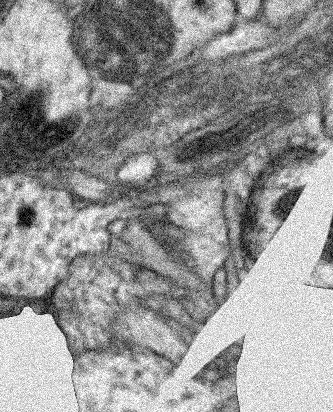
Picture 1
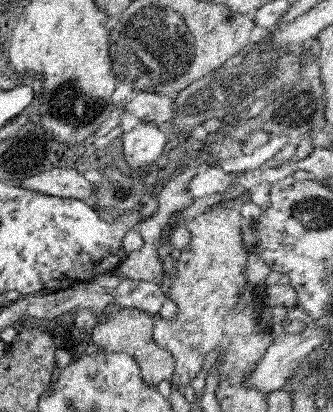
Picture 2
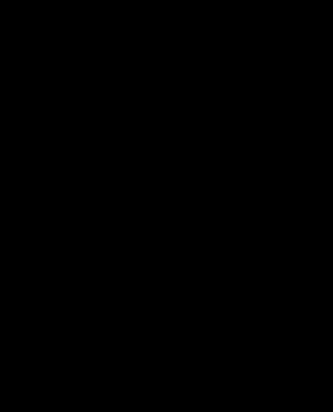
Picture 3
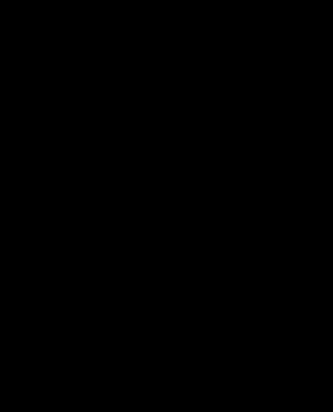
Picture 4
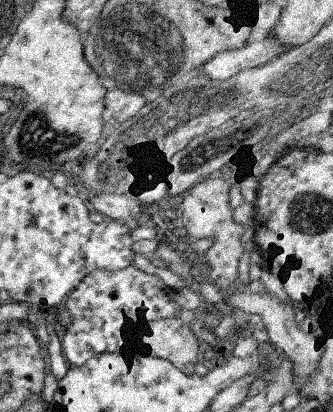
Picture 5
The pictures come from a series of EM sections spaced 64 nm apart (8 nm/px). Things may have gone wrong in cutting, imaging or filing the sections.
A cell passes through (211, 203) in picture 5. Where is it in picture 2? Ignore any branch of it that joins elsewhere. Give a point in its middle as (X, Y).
(211, 316)

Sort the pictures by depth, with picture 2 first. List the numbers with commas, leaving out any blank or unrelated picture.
2, 1, 5

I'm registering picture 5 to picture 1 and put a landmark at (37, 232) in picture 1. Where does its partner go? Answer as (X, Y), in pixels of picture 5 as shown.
(47, 236)

